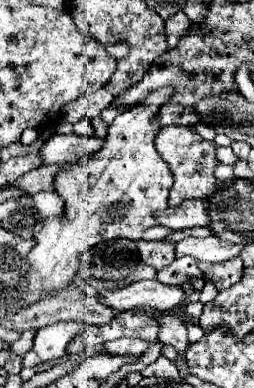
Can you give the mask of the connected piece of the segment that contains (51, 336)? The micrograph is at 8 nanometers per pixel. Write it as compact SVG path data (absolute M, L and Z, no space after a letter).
M80 321L56 323L56 325L39 329L35 335L32 350L38 353L40 365L48 365L51 360L63 357L72 337L76 333L80 333L82 329L84 329L84 323L80 323Z

